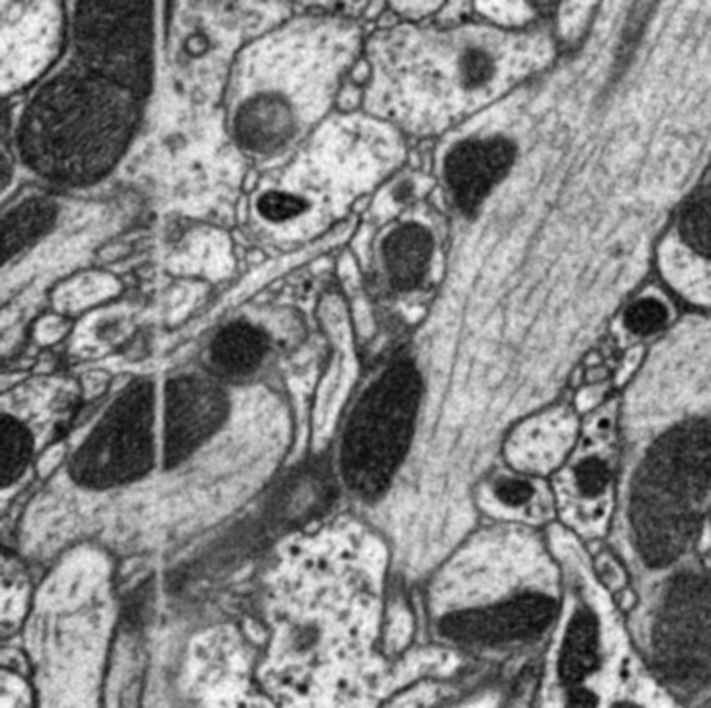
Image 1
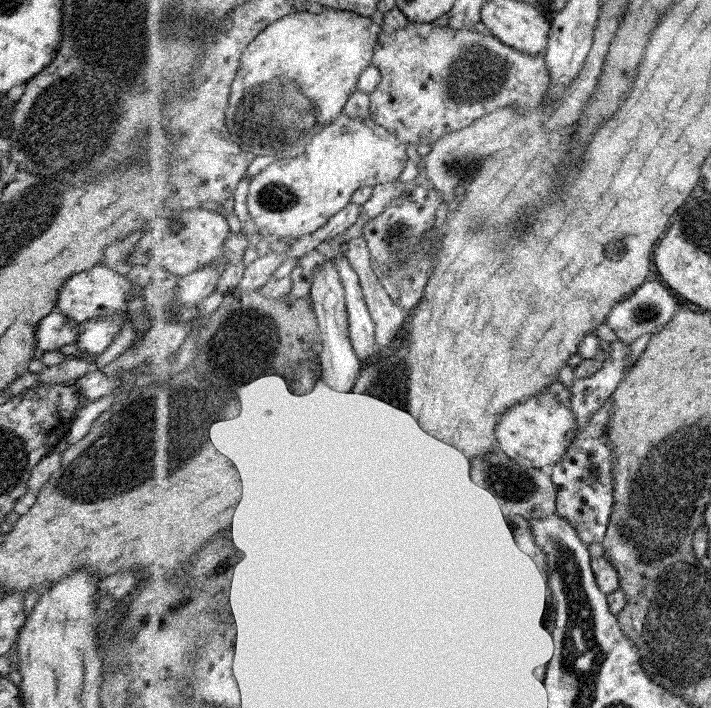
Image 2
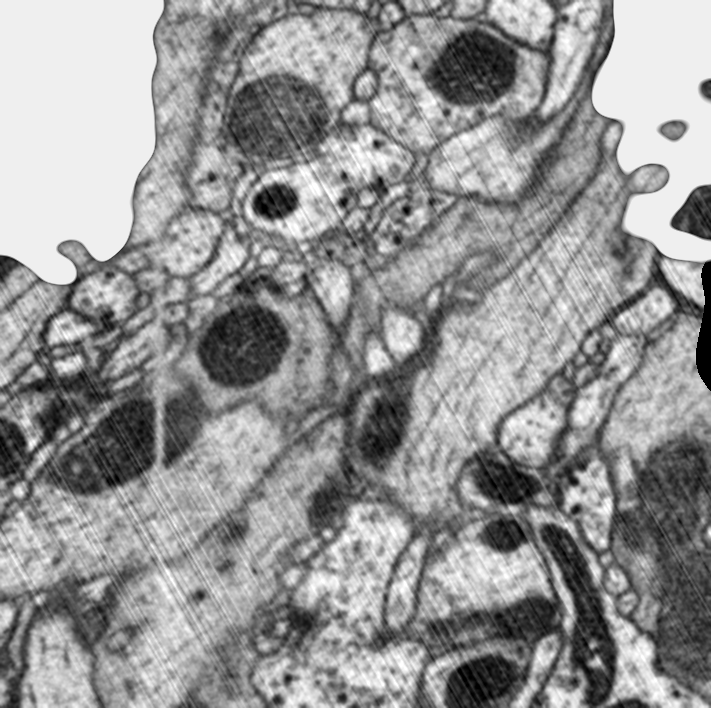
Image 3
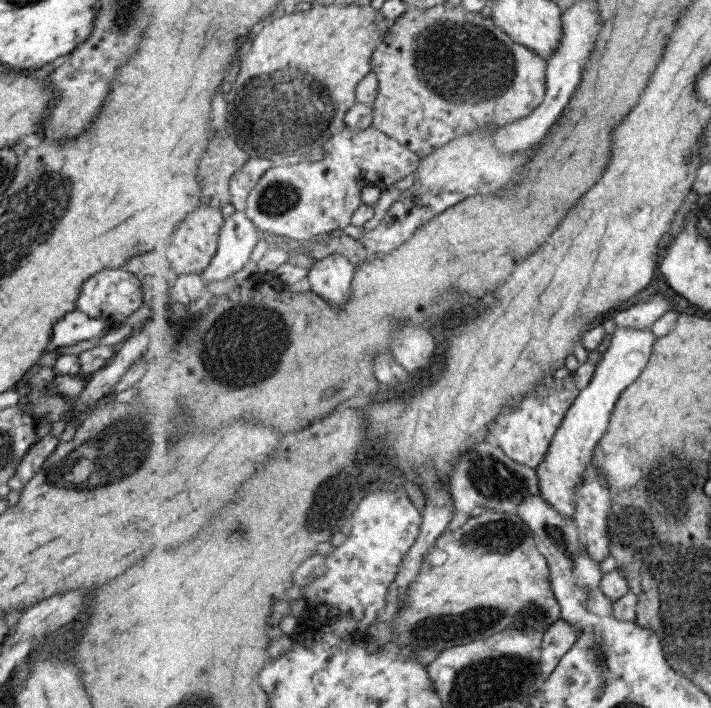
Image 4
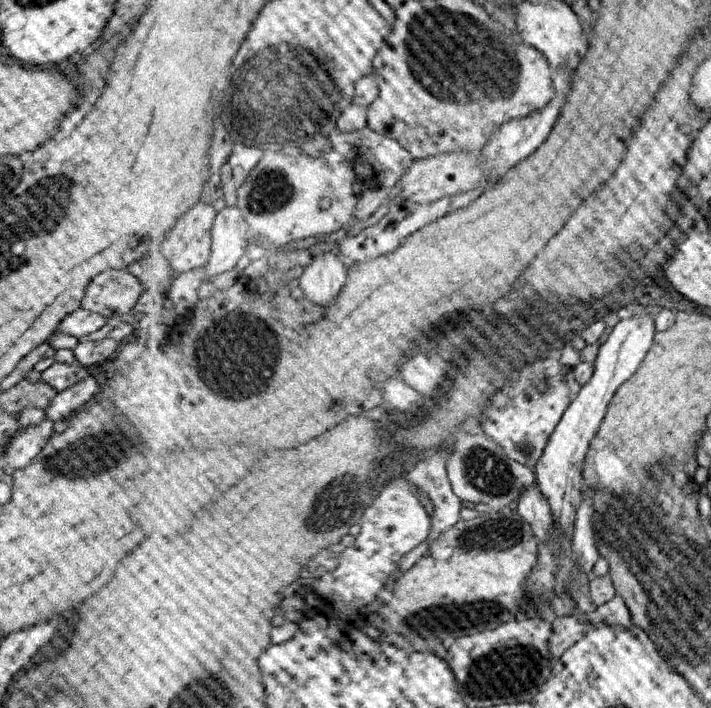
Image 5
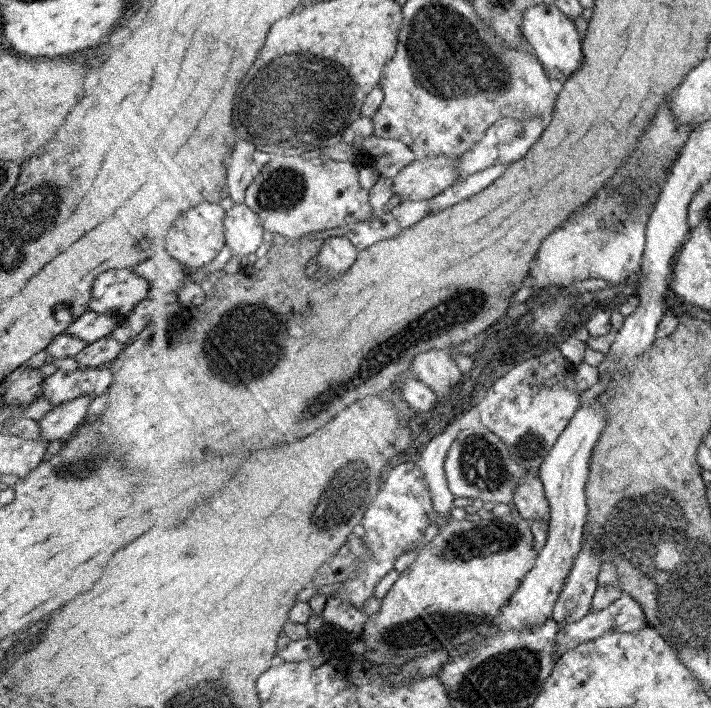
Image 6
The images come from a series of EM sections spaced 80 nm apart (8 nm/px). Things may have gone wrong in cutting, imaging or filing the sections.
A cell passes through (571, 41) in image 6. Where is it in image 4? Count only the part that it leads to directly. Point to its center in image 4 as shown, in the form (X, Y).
(537, 23)

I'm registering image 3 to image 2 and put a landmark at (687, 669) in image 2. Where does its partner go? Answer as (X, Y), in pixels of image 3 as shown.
(702, 668)

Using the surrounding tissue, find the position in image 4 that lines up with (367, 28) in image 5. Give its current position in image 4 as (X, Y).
(371, 36)

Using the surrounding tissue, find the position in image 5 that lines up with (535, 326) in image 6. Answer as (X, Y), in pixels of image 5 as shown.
(533, 329)

